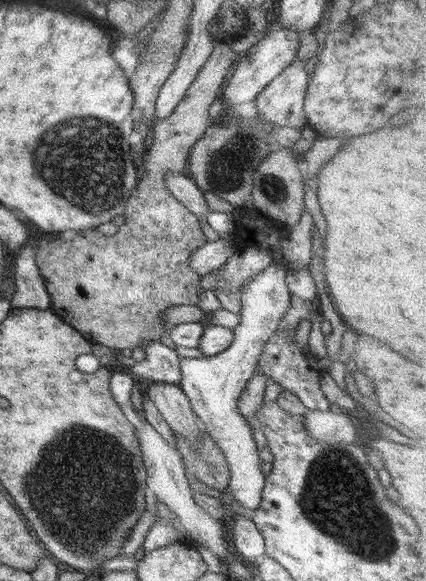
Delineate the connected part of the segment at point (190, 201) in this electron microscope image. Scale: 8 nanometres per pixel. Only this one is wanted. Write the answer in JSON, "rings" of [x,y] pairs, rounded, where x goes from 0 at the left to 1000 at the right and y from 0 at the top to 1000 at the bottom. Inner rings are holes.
{"rings":[[[390,294],[385,312],[390,312],[392,325],[404,332],[404,337],[420,344],[446,365],[474,375],[484,375],[493,368],[493,360],[479,344],[479,329],[465,324],[434,299]]]}

